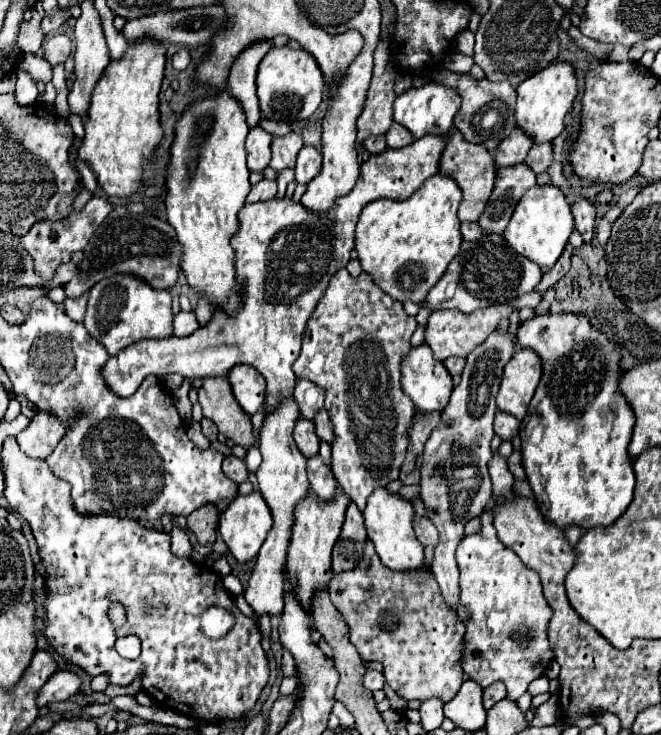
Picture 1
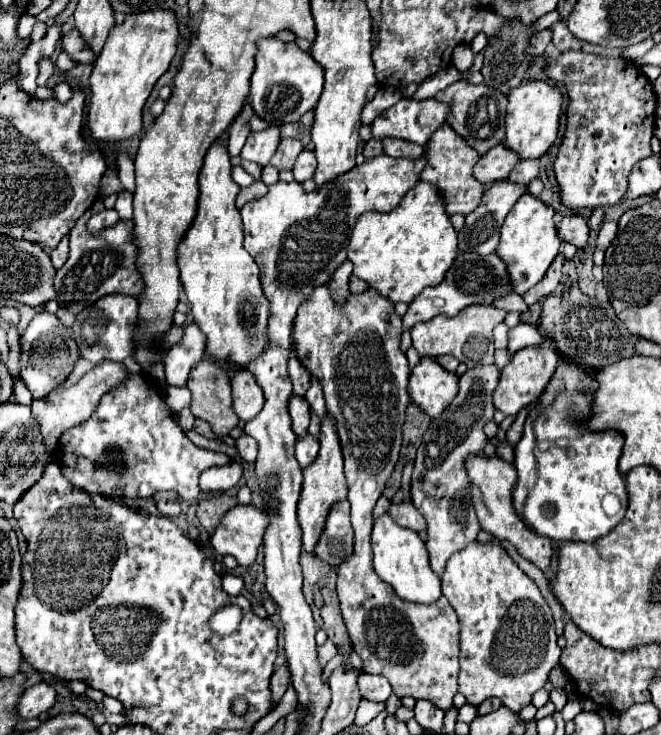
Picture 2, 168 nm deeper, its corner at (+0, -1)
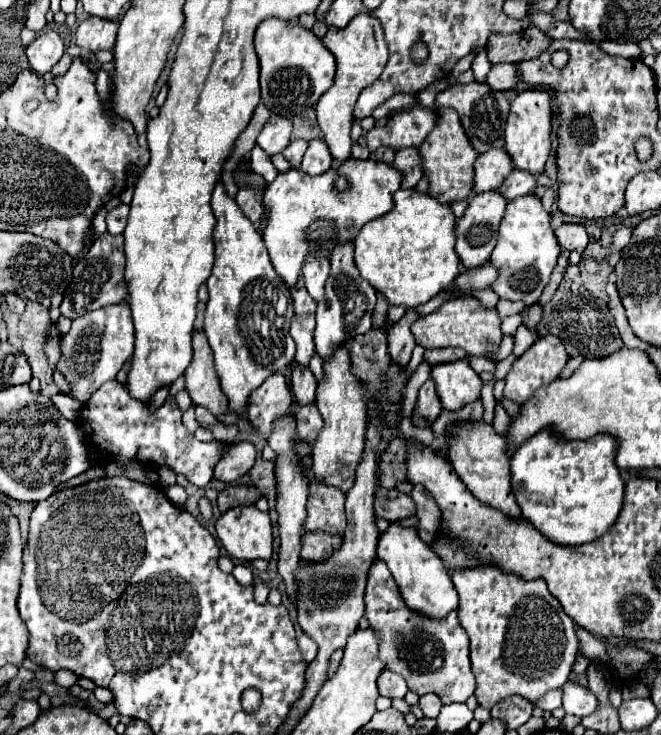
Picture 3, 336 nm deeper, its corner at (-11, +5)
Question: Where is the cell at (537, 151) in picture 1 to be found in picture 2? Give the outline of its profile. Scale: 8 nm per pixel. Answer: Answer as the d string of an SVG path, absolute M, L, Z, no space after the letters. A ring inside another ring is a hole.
M521 160L509 174L509 182L513 184L529 184L539 174L539 160Z

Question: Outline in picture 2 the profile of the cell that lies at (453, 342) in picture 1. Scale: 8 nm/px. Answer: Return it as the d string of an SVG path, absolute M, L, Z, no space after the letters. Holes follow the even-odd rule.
M473 304L461 310L457 316L449 318L445 314L431 318L429 322L415 324L411 328L411 338L413 338L413 348L421 356L441 356L441 354L451 354L465 362L469 368L481 366L481 364L493 364L493 328L503 322L505 310L493 308L493 306L483 306L483 304Z

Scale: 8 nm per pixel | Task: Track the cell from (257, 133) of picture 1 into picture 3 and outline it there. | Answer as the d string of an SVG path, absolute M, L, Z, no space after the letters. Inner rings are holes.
M270 116L256 142L258 142L258 146L266 154L272 156L272 154L282 152L288 146L290 134L292 134L292 122L288 118L284 118L284 116Z

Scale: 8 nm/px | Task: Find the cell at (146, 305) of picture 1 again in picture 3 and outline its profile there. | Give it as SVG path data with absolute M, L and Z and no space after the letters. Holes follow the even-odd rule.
M126 302L110 304L98 308L96 312L86 312L72 322L70 332L62 340L62 358L58 372L72 380L76 386L76 400L86 402L92 392L96 392L104 382L116 378L118 370L134 352L134 324L130 316L130 306Z

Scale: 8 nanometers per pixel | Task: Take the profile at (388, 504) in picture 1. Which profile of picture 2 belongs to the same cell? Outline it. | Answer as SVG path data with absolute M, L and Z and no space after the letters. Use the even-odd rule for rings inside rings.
M383 514L381 518L375 520L371 546L373 546L373 568L377 576L383 582L387 582L399 598L419 604L431 604L437 602L437 598L441 598L441 578L431 570L425 542L417 536L417 532L397 526L397 522L393 522L391 516Z

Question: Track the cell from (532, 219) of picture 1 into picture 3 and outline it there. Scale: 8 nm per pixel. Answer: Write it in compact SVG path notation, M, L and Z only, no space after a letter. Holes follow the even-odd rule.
M528 194L508 202L506 216L502 220L498 232L498 244L490 256L492 264L500 268L500 280L492 286L492 290L506 300L522 300L528 306L538 302L544 286L550 280L550 274L556 266L556 258L560 254L560 244L550 226L550 214L542 208L538 196Z

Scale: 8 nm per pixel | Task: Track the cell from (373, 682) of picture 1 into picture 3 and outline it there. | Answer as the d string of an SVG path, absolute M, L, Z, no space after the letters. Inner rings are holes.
M382 670L376 684L378 684L380 696L386 696L386 698L404 698L404 694L408 692L406 680L400 674L390 670Z

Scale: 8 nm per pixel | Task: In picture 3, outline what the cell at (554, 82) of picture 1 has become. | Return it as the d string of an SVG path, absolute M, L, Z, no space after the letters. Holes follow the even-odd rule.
M522 90L510 102L510 114L504 130L506 152L510 154L516 168L540 174L552 150L552 92L548 90Z

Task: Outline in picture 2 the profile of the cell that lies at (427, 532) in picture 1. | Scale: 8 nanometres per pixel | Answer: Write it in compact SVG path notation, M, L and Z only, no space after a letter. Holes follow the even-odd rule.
M407 502L391 504L391 506L387 508L387 514L389 514L399 526L411 528L411 530L415 530L415 532L425 530L425 518L419 514L419 510L417 510L413 504L407 504Z

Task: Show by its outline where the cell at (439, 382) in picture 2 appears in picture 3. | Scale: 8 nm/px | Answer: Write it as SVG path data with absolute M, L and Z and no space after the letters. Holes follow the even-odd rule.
M456 360L456 362L446 362L446 364L436 364L432 366L432 372L430 372L430 378L434 380L436 384L436 394L444 406L444 410L460 410L464 408L466 404L474 402L480 398L480 376L470 368L468 360Z

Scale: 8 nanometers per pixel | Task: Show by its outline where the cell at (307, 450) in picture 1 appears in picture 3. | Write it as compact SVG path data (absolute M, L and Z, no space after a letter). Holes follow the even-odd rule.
M296 364L294 374L292 374L292 394L296 396L296 402L300 406L314 404L316 388L318 388L318 382L316 382L314 374L310 372L310 368L300 368Z

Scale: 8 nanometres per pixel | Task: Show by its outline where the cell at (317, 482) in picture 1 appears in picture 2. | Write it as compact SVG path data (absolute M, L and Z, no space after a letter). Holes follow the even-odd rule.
M305 434L305 438L297 438L297 444L295 444L295 456L301 464L301 468L307 468L313 458L317 456L317 450L319 450L319 440L311 434Z

